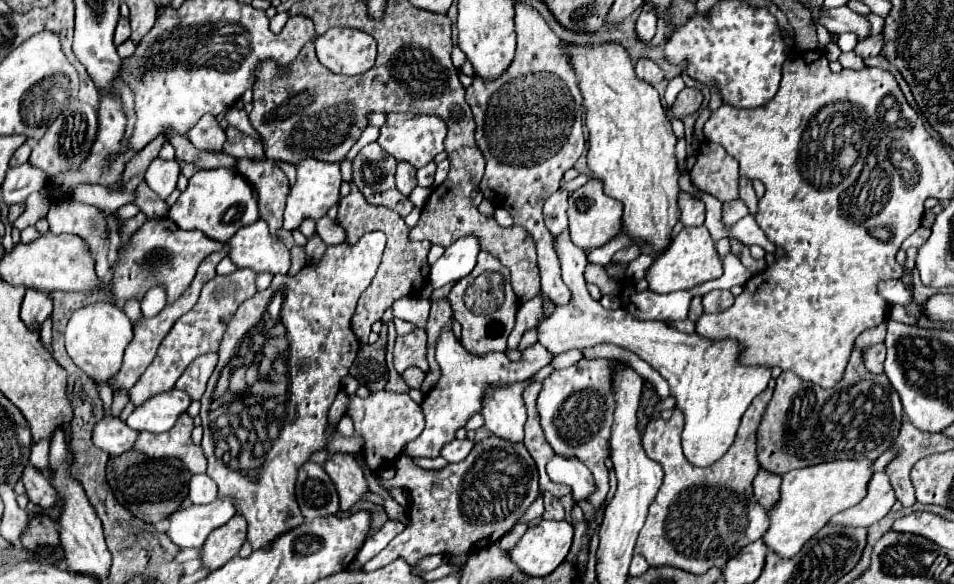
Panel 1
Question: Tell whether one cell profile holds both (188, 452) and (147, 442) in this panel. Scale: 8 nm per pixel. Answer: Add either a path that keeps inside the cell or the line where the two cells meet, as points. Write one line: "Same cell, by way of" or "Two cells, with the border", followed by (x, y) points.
Same cell, by way of (165, 446)

